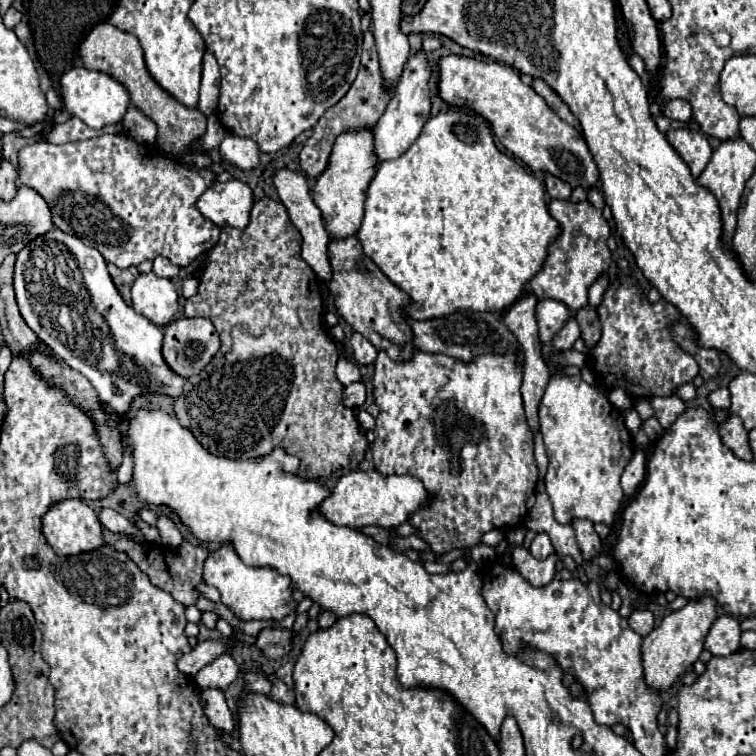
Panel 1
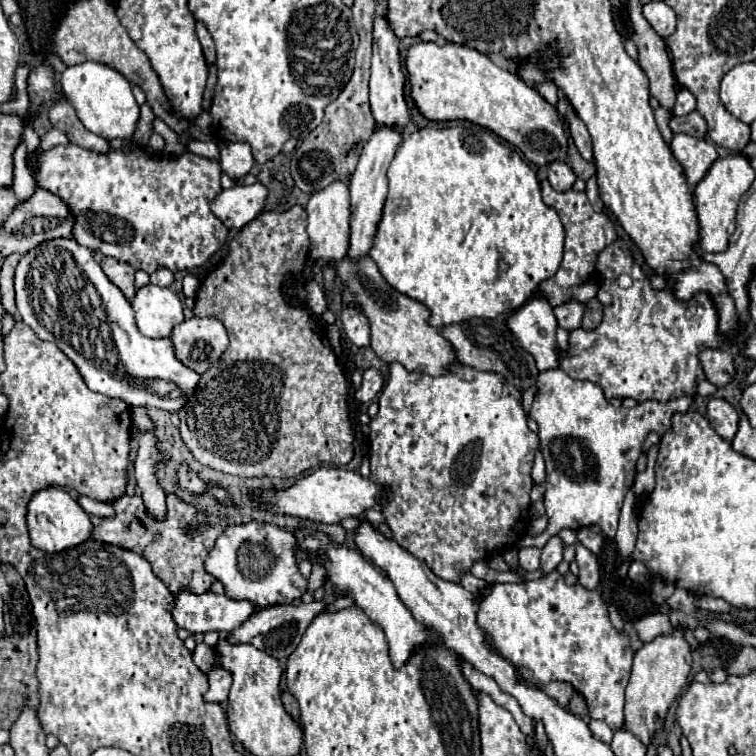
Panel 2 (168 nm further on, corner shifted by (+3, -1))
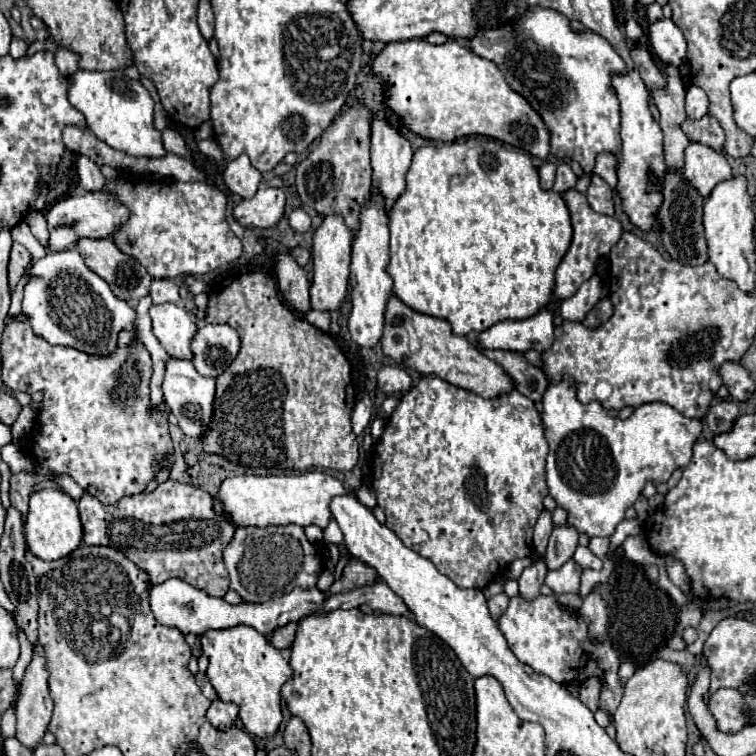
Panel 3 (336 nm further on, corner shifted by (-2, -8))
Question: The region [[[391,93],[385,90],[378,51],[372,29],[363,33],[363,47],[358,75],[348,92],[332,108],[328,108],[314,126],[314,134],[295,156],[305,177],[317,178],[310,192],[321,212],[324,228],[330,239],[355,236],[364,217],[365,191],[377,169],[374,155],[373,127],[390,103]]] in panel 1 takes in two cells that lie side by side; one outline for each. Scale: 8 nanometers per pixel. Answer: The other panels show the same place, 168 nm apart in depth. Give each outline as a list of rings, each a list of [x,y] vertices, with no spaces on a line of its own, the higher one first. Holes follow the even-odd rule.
[[[372,29],[366,30],[363,33],[360,67],[352,86],[350,86],[348,92],[335,106],[328,108],[324,112],[324,115],[319,118],[318,123],[313,128],[314,134],[299,148],[299,150],[302,150],[300,155],[296,154],[295,156],[298,163],[300,163],[301,173],[305,177],[312,176],[318,179],[328,167],[329,158],[332,155],[336,138],[344,132],[356,133],[357,131],[363,130],[363,128],[373,129],[390,103],[391,95],[391,93],[385,90],[383,84],[378,51],[376,50]]]
[[[371,128],[356,133],[344,132],[336,138],[328,167],[319,176],[310,192],[321,212],[324,228],[330,239],[346,239],[355,236],[364,217],[365,191],[376,174],[377,161],[374,155],[374,135]]]

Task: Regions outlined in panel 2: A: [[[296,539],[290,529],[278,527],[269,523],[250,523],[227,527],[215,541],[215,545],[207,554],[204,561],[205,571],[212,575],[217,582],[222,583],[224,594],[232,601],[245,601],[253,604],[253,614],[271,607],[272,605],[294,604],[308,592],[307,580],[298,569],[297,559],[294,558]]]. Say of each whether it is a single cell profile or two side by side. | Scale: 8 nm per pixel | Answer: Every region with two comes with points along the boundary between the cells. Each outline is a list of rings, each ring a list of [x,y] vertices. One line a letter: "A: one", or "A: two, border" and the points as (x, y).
A: one

